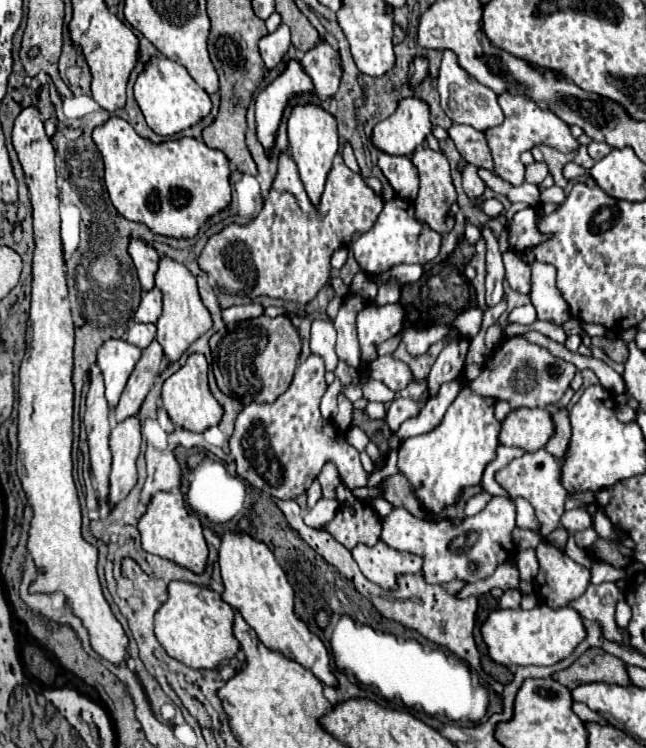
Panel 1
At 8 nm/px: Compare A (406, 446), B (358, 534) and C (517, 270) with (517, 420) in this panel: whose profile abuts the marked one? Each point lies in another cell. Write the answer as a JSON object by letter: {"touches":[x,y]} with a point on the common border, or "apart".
{"A":{"touches":[499,433]},"B":"apart","C":"apart"}

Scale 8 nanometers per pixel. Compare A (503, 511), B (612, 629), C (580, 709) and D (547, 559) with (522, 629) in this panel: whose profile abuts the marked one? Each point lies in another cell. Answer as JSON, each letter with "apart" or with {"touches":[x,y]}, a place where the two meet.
{"A":"apart","B":{"touches":[576,611]},"C":"apart","D":{"touches":[553,607]}}

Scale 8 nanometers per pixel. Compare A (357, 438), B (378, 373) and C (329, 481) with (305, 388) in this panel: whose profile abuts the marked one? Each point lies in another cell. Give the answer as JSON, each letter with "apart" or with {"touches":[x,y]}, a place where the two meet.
{"A":{"touches":[349,443]},"B":"apart","C":{"touches":[336,469]}}

